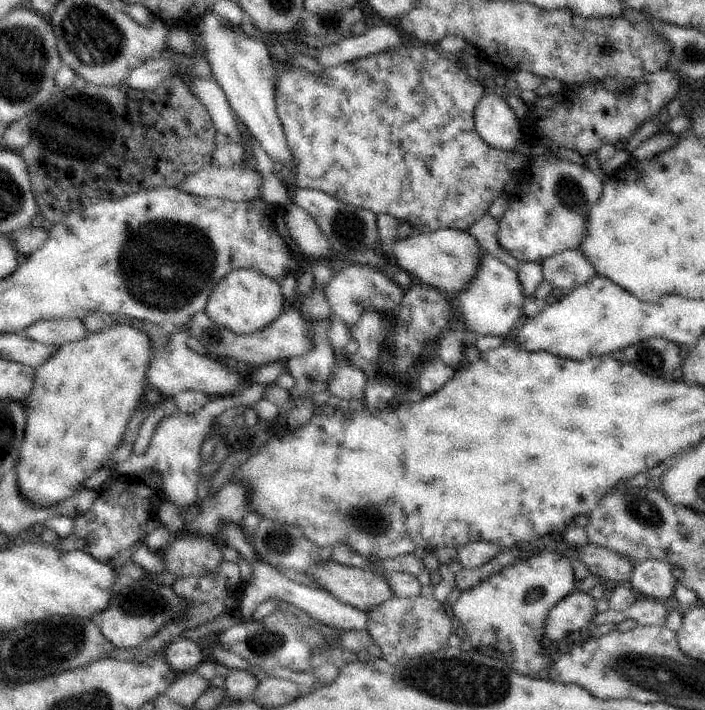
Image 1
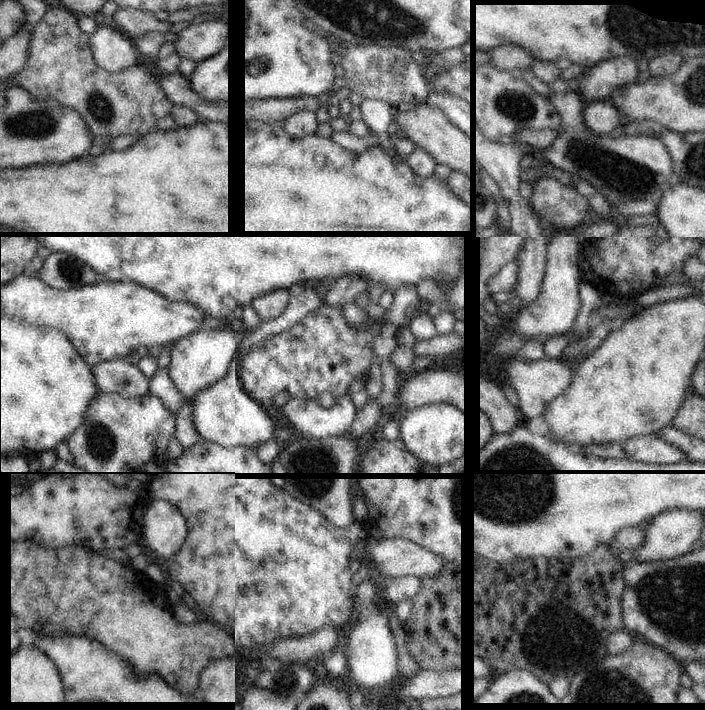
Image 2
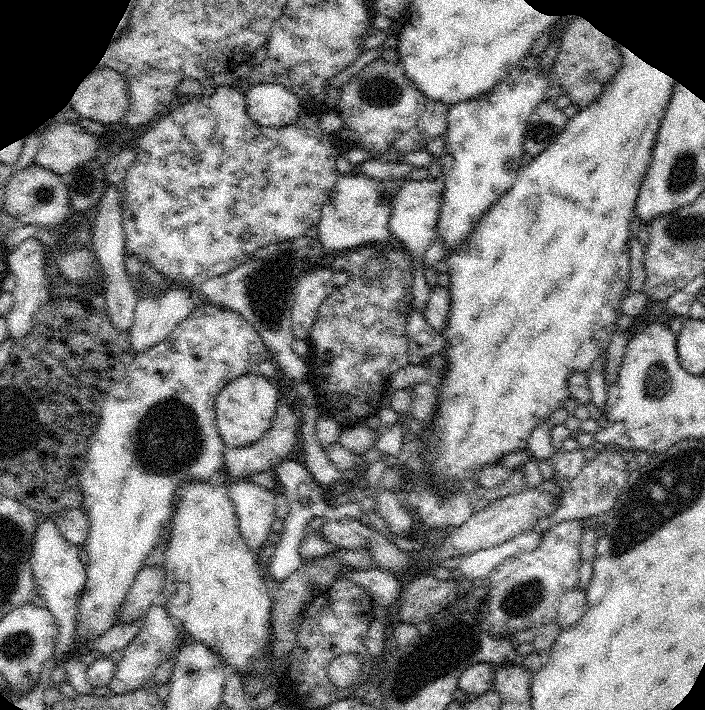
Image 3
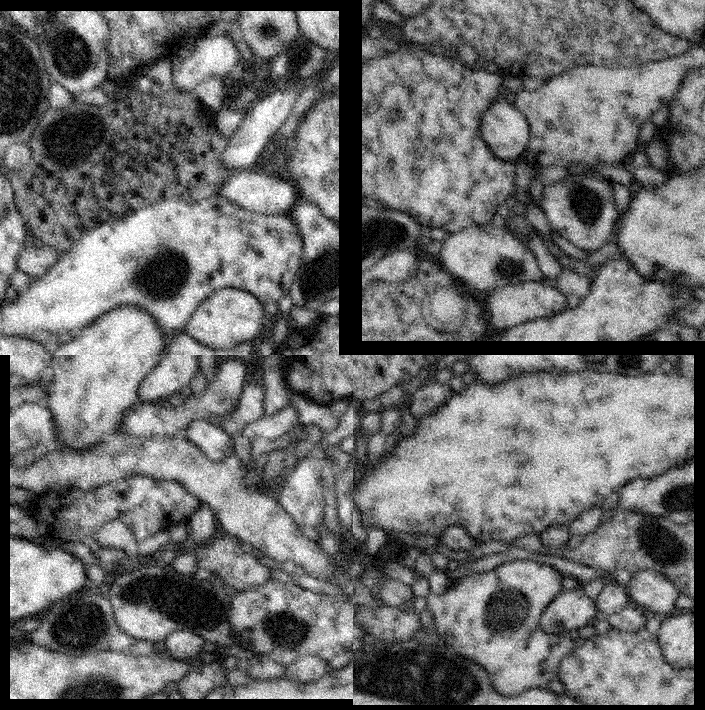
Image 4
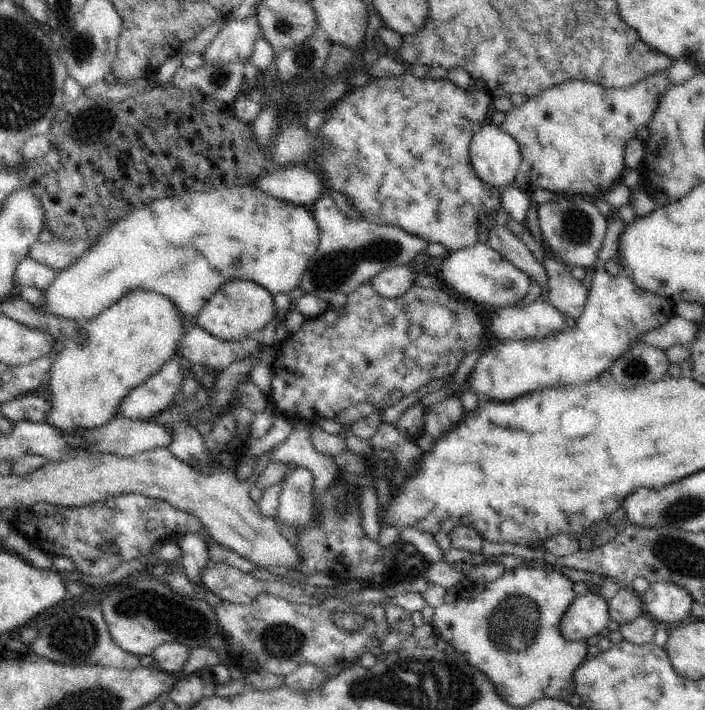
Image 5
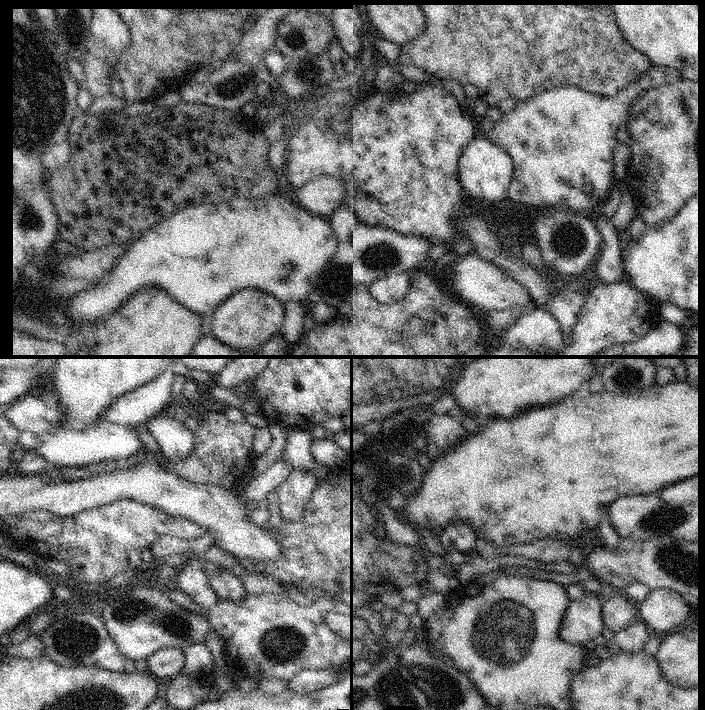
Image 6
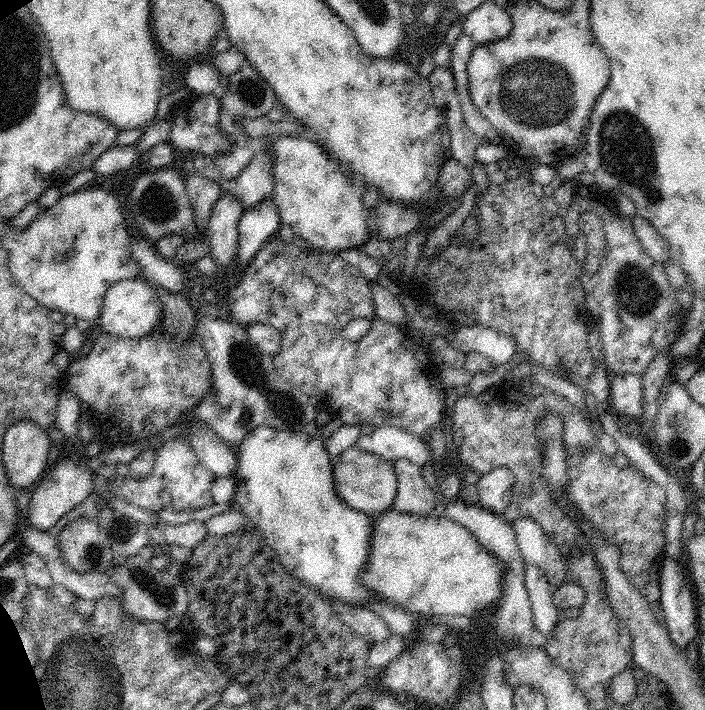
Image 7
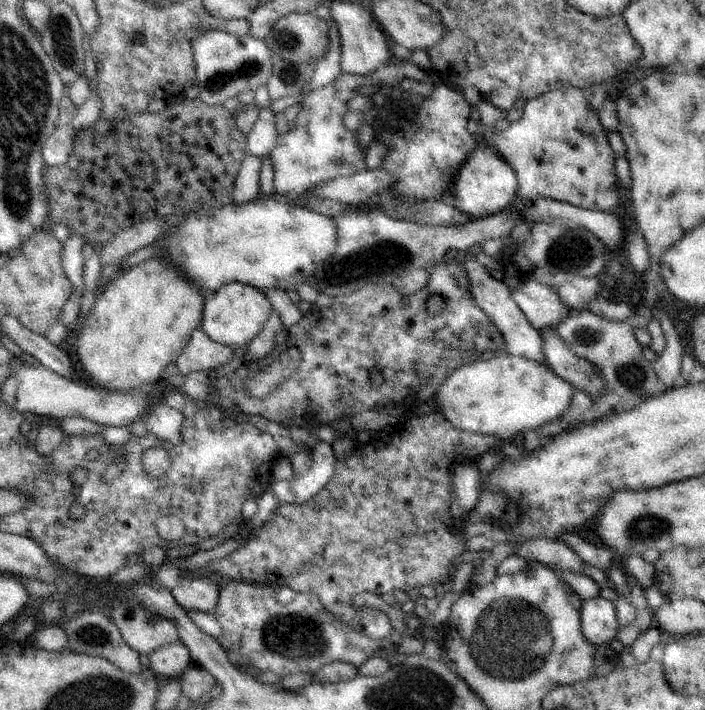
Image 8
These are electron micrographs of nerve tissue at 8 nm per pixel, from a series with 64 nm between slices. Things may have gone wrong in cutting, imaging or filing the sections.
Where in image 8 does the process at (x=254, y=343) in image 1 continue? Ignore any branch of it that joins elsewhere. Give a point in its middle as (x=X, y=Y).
(x=203, y=353)

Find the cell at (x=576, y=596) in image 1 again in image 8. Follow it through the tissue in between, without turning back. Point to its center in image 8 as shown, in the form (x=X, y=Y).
(x=600, y=623)

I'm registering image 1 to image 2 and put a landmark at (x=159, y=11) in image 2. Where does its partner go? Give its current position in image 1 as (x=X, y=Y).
(x=621, y=633)

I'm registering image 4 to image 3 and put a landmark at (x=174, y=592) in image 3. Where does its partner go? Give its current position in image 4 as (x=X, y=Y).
(x=65, y=355)

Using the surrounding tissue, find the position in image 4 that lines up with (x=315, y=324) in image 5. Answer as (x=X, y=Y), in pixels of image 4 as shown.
(x=301, y=334)

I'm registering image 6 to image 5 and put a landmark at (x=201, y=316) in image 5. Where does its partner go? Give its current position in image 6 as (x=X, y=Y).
(x=213, y=324)

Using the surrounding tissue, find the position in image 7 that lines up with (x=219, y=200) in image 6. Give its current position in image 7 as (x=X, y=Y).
(x=268, y=556)

